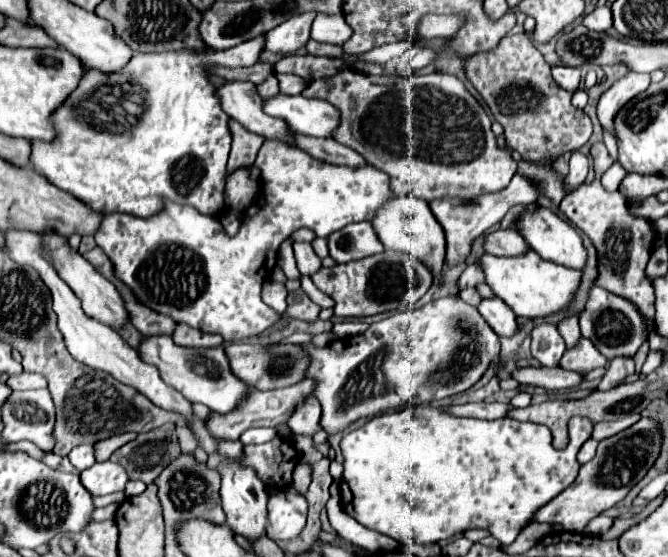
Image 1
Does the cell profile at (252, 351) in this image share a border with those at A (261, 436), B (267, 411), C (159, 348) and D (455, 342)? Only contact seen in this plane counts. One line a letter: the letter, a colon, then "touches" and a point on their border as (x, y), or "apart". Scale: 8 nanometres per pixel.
A: apart
B: touches (276, 388)
C: touches (231, 370)
D: touches (308, 359)

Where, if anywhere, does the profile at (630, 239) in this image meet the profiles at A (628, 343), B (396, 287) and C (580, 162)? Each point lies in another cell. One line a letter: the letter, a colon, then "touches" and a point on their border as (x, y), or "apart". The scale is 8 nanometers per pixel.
A: touches (628, 301)
B: apart
C: touches (575, 190)

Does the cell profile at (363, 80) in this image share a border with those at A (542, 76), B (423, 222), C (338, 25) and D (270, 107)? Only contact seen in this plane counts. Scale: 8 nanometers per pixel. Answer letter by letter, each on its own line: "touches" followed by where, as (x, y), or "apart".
A: touches (487, 111)
B: touches (413, 196)
C: apart
D: touches (329, 104)

